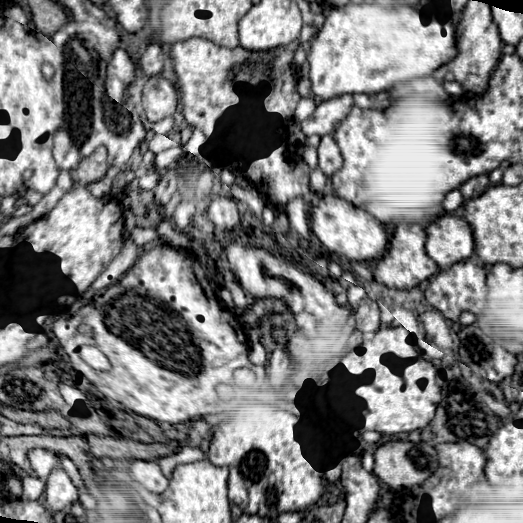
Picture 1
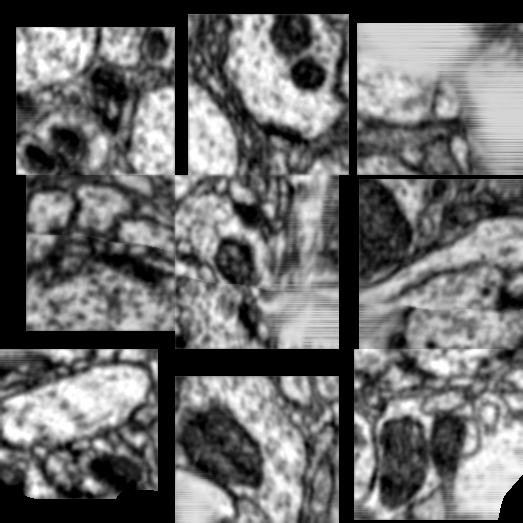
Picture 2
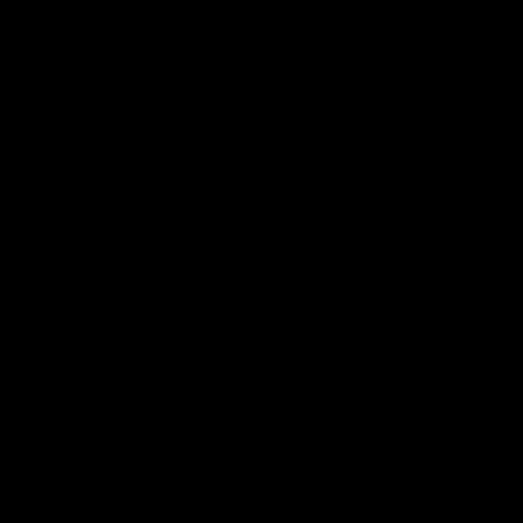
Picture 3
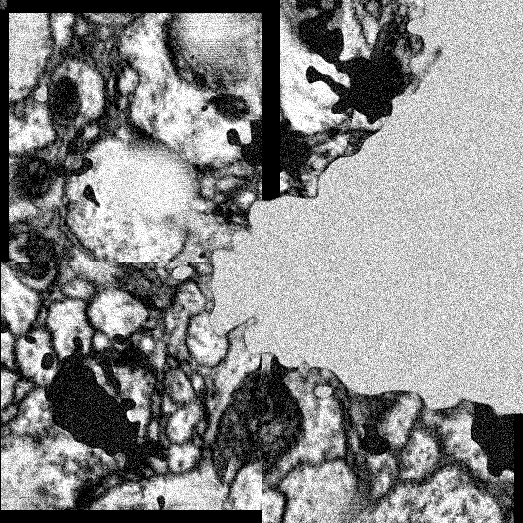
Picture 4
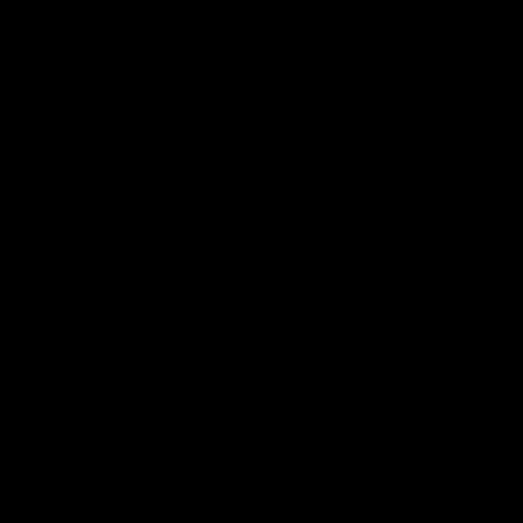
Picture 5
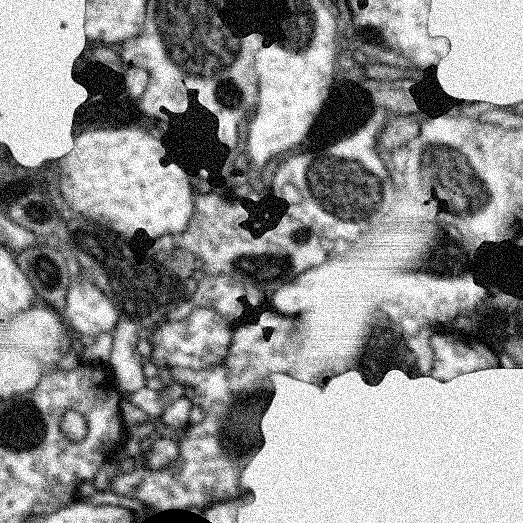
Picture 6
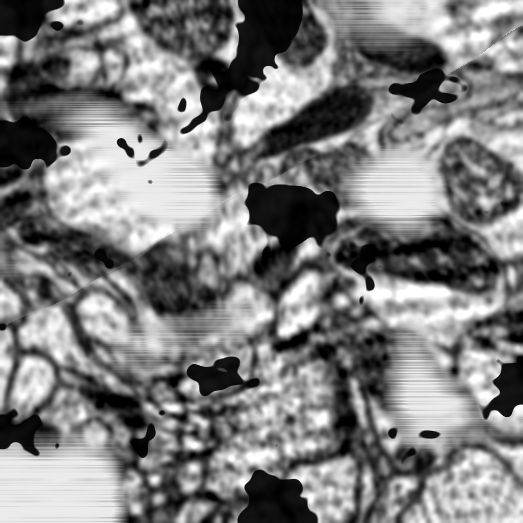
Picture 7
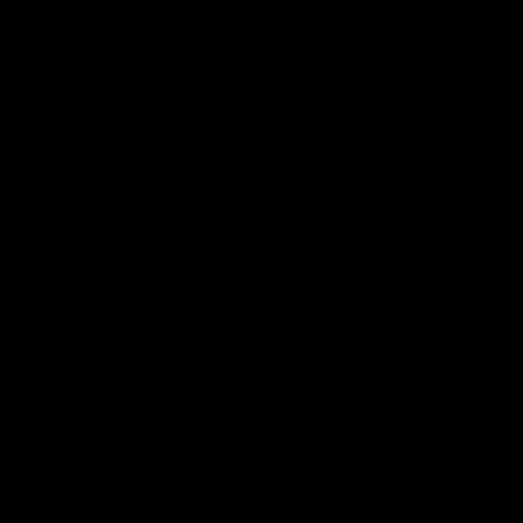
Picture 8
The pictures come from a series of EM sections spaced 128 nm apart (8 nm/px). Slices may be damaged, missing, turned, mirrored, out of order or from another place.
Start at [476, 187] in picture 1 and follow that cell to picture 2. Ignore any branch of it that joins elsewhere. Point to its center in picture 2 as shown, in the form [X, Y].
[68, 264]

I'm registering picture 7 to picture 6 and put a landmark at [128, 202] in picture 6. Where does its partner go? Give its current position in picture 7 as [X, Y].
[118, 213]

